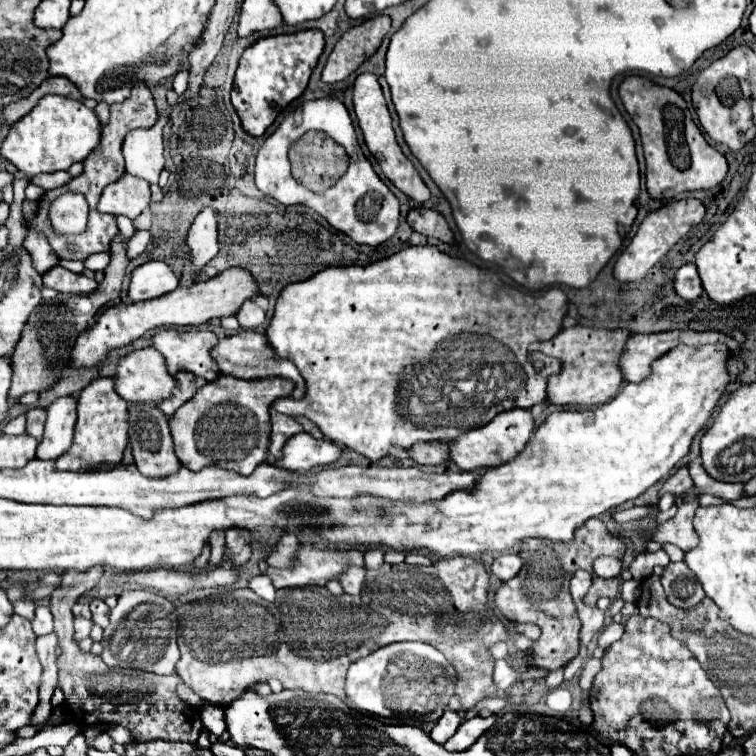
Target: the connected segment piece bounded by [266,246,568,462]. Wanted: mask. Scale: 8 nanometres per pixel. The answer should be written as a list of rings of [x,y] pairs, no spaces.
[[[406,246],[388,258],[366,266],[332,266],[322,270],[322,274],[314,274],[314,278],[308,278],[306,282],[284,286],[276,298],[276,308],[270,326],[266,328],[266,340],[278,360],[290,360],[296,364],[304,376],[306,392],[300,400],[290,396],[280,398],[272,404],[272,408],[294,418],[310,418],[326,438],[362,454],[370,462],[390,456],[390,448],[394,446],[410,450],[416,442],[428,442],[430,438],[454,440],[462,434],[462,426],[438,426],[434,430],[426,430],[418,428],[414,422],[396,412],[396,386],[400,368],[412,362],[424,362],[428,356],[432,356],[440,340],[458,334],[486,334],[502,342],[506,350],[514,354],[514,370],[518,370],[518,378],[522,378],[522,382],[514,382],[514,378],[510,378],[510,370],[506,370],[506,382],[498,382],[498,390],[494,390],[490,406],[486,406],[482,414],[474,414],[474,410],[466,414],[468,432],[488,424],[500,412],[512,408],[532,408],[538,402],[546,402],[548,372],[560,372],[560,360],[542,356],[544,368],[536,370],[528,360],[528,348],[532,342],[550,340],[560,330],[566,310],[566,296],[560,288],[548,288],[546,294],[538,296],[524,294],[512,286],[504,286],[494,270],[484,270],[462,258],[452,258],[440,252],[436,246]]]

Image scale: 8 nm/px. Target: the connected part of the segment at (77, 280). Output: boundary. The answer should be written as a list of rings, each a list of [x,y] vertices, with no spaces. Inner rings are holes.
[[[62,266],[50,268],[42,276],[42,280],[44,280],[44,286],[50,286],[64,294],[90,294],[98,286],[94,278],[86,278],[84,274],[74,274]]]

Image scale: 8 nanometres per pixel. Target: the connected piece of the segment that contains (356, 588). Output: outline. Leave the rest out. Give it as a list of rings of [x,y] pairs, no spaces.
[[[350,568],[346,570],[342,576],[338,576],[340,584],[344,586],[346,594],[360,594],[362,592],[362,586],[364,586],[364,580],[366,580],[366,574],[364,574],[364,568]]]

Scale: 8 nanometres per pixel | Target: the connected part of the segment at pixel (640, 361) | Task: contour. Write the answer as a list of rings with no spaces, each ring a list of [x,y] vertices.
[[[670,330],[670,332],[658,332],[658,334],[638,334],[638,336],[630,336],[626,340],[624,352],[618,360],[618,368],[622,370],[624,382],[640,382],[646,378],[646,374],[650,374],[650,364],[660,358],[664,352],[672,350],[678,344],[708,344],[708,342],[724,342],[730,348],[730,354],[734,354],[734,350],[740,352],[740,346],[736,344],[736,340],[720,334],[720,332],[692,332],[692,330]]]

